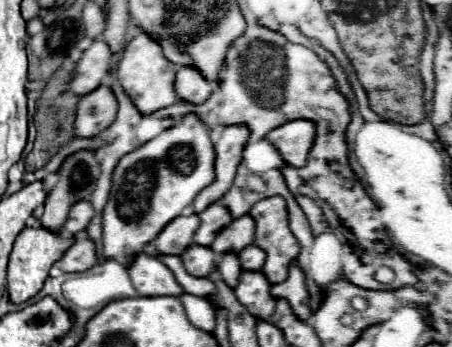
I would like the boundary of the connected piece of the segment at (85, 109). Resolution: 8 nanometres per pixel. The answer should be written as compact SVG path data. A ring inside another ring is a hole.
M99 86L93 92L81 96L77 102L75 134L77 136L97 136L117 118L119 102L109 86Z

